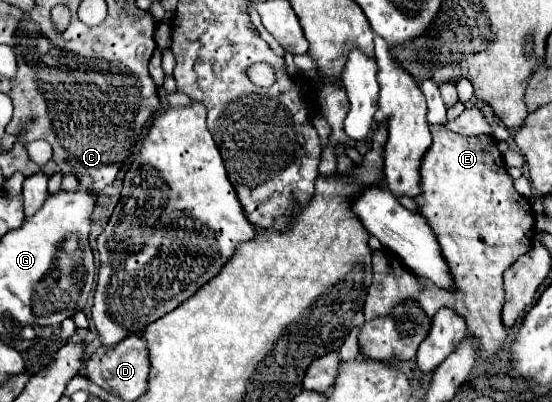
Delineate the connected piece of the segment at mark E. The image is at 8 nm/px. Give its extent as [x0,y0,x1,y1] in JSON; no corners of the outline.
[365,126,535,362]

